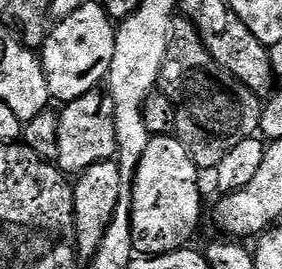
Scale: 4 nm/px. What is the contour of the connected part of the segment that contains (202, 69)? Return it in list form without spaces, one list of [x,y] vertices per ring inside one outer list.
[[[184,16],[174,17],[169,27],[159,90],[175,108],[176,137],[202,171],[212,171],[235,144],[260,131],[262,99],[214,60],[197,29]]]

